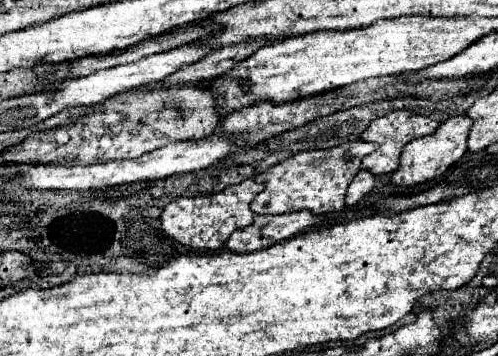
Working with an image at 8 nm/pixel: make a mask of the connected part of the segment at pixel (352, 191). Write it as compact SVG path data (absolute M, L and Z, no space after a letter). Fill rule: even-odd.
M361 169L361 171L355 175L355 179L351 181L349 189L347 189L347 197L345 197L347 207L355 205L355 203L357 203L361 197L365 197L371 189L373 189L373 175L371 175L369 171Z

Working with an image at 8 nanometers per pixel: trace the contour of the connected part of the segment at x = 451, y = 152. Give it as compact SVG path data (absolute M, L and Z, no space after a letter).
M455 115L449 117L445 123L439 125L439 129L433 135L425 135L419 137L411 143L405 145L401 159L399 159L399 169L391 175L391 181L395 185L417 185L417 183L425 183L431 181L435 177L439 177L441 173L445 173L451 165L455 165L467 151L467 133L473 121L469 121L467 115Z

